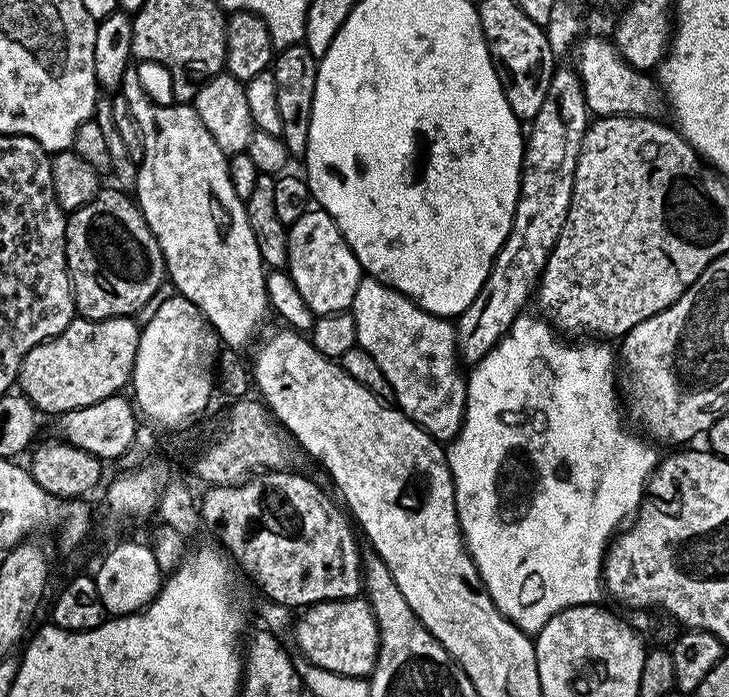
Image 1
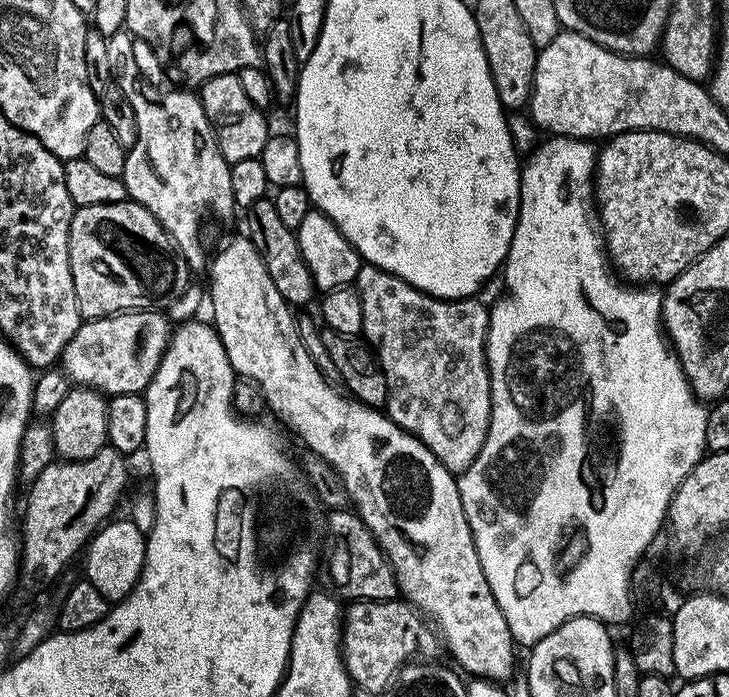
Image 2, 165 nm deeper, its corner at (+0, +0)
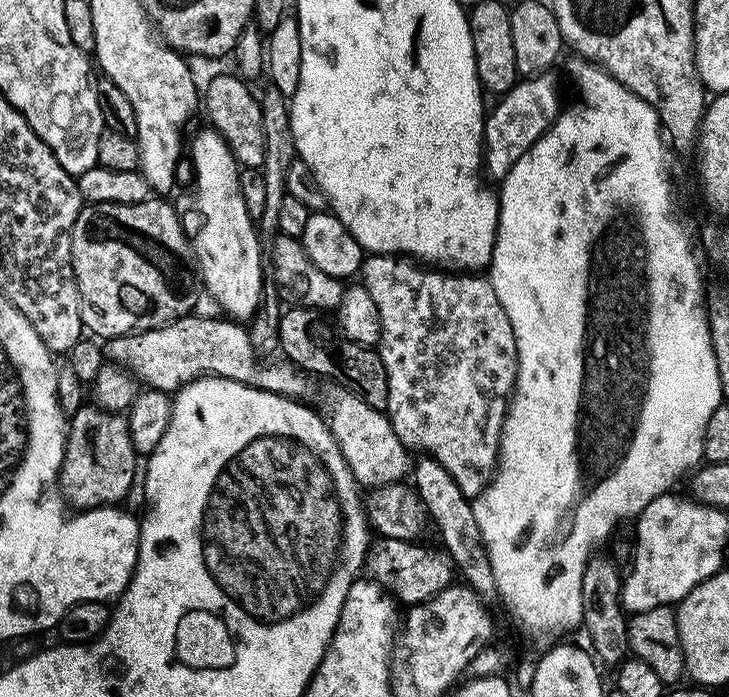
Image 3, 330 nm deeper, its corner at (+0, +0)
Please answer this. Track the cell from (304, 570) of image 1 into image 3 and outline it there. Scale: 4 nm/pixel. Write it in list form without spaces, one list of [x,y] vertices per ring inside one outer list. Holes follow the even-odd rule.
[[[373,539],[369,543],[366,557],[367,575],[377,580],[401,605],[426,604],[442,590],[452,587],[454,565],[443,547],[436,546],[431,552],[430,549],[423,548],[424,546],[415,540]]]

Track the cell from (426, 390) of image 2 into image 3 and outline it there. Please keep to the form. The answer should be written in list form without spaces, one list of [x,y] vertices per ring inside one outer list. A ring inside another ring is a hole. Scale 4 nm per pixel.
[[[368,254],[365,255],[364,262],[360,266],[358,280],[366,286],[366,290],[370,290],[378,306],[378,318],[382,318],[382,334],[378,351],[382,358],[382,366],[386,366],[386,378],[390,386],[386,415],[394,428],[394,433],[407,449],[417,448],[417,453],[437,460],[458,484],[462,494],[469,498],[482,494],[484,487],[496,475],[496,462],[500,459],[500,435],[504,429],[504,418],[508,415],[508,402],[512,399],[516,387],[518,370],[518,346],[514,338],[514,326],[510,326],[510,318],[506,318],[506,310],[502,310],[502,302],[498,302],[498,294],[494,294],[491,279],[484,274],[461,274],[456,270],[441,270],[435,266],[425,266],[399,254],[390,256]]]

